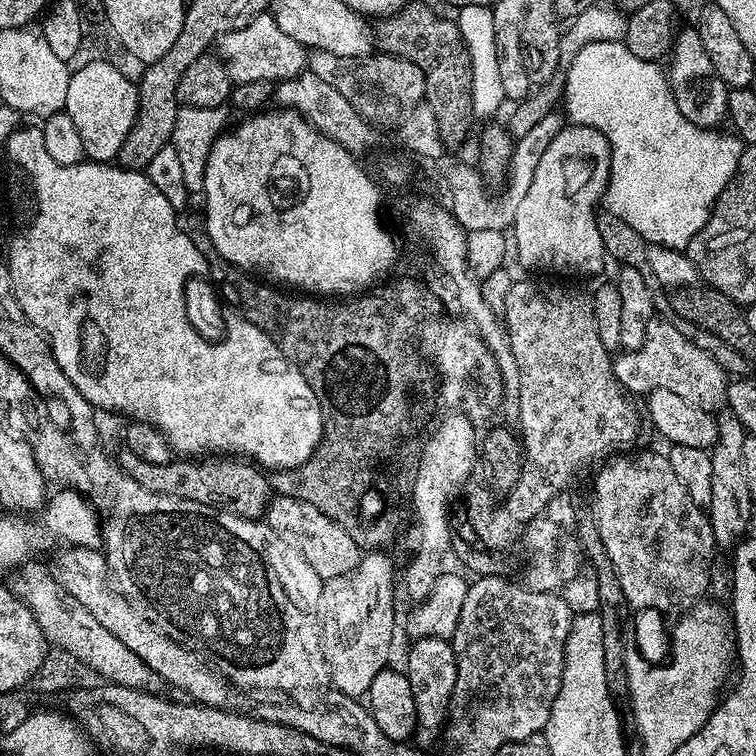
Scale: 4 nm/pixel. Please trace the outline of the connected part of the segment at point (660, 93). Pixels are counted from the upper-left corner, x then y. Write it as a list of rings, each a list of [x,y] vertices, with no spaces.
[[[607,38],[600,39],[594,41],[593,44],[582,45],[577,50],[576,57],[572,60],[572,65],[568,69],[566,68],[566,75],[572,80],[572,109],[566,113],[566,116],[572,124],[590,126],[602,133],[608,140],[608,145],[612,151],[612,165],[608,175],[608,185],[604,191],[603,207],[610,214],[614,214],[614,218],[622,218],[622,222],[626,222],[626,226],[631,226],[633,230],[638,230],[638,234],[642,234],[642,238],[649,246],[677,250],[687,249],[688,243],[694,238],[694,234],[698,234],[698,230],[702,230],[702,226],[706,226],[706,222],[712,217],[716,199],[722,194],[722,190],[726,190],[730,178],[736,173],[736,167],[740,161],[740,155],[745,150],[745,145],[740,137],[735,134],[727,136],[726,133],[720,132],[721,130],[700,128],[696,125],[695,119],[686,115],[673,85],[672,88],[668,85],[668,80],[664,77],[664,72],[660,69],[661,65],[659,63],[643,60],[642,58],[634,58],[634,54],[630,54],[630,50],[623,42]]]

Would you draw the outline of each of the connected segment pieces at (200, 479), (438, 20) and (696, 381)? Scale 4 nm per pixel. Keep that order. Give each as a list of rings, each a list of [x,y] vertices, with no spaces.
[[[124,450],[118,459],[118,467],[127,476],[134,478],[138,486],[154,494],[199,504],[230,506],[231,512],[247,520],[261,519],[267,513],[268,502],[274,495],[269,477],[259,467],[240,458],[174,458],[168,464],[155,464],[142,462],[138,454]]]
[[[409,2],[405,8],[394,13],[393,16],[383,17],[379,21],[380,25],[375,25],[374,36],[385,53],[390,56],[401,56],[410,62],[414,62],[424,72],[426,90],[424,100],[430,106],[432,115],[438,118],[438,134],[442,134],[442,142],[445,149],[456,148],[468,136],[468,127],[474,122],[471,100],[471,68],[472,63],[468,57],[468,50],[465,48],[464,40],[460,36],[459,26],[455,19],[447,20],[444,16],[439,16],[432,8],[427,8],[424,4]]]
[[[653,318],[648,323],[646,342],[642,342],[638,350],[624,350],[619,354],[621,356],[617,355],[612,361],[612,373],[625,393],[670,390],[679,394],[685,402],[690,402],[690,406],[698,406],[698,410],[715,413],[725,407],[730,383],[728,373],[714,362],[714,358],[710,358],[710,354],[706,354],[706,350],[698,350],[694,342],[682,338],[682,334],[674,330],[671,319]]]

